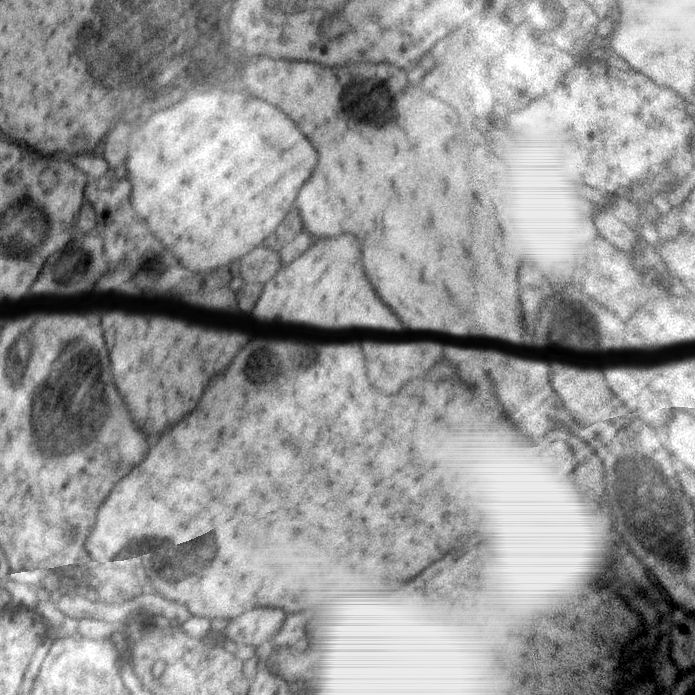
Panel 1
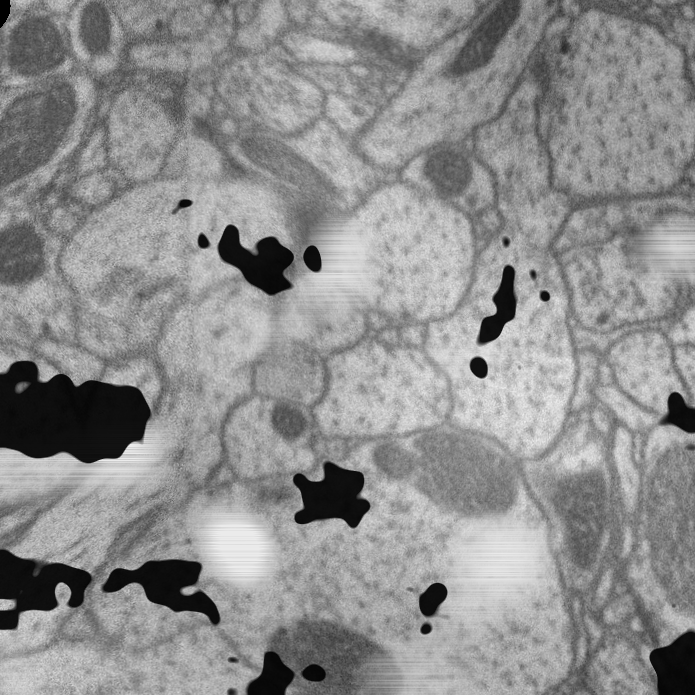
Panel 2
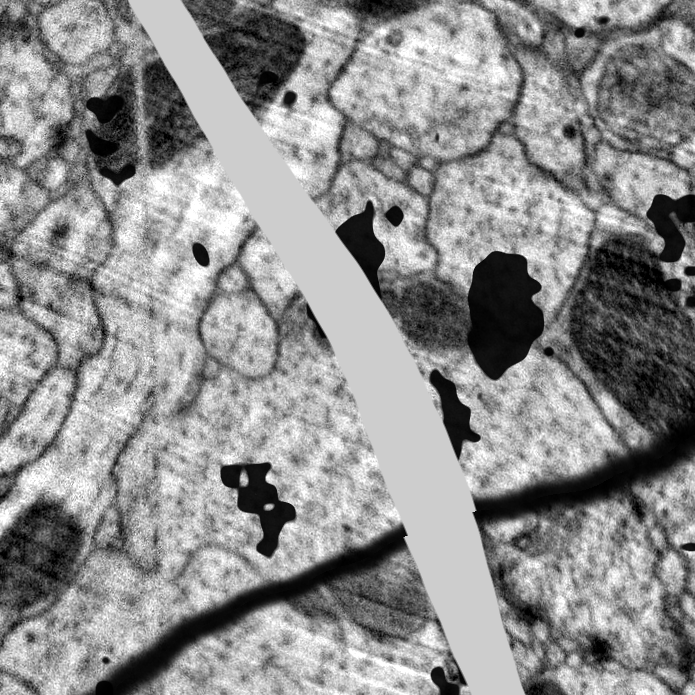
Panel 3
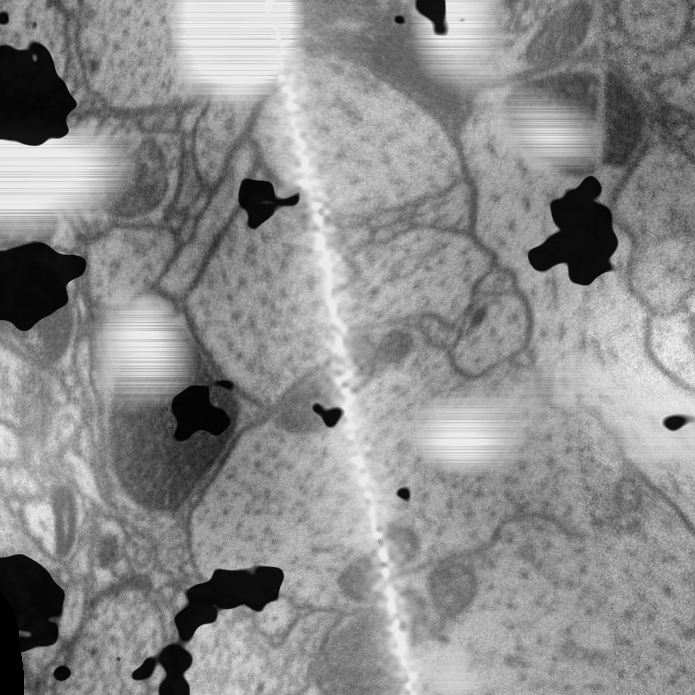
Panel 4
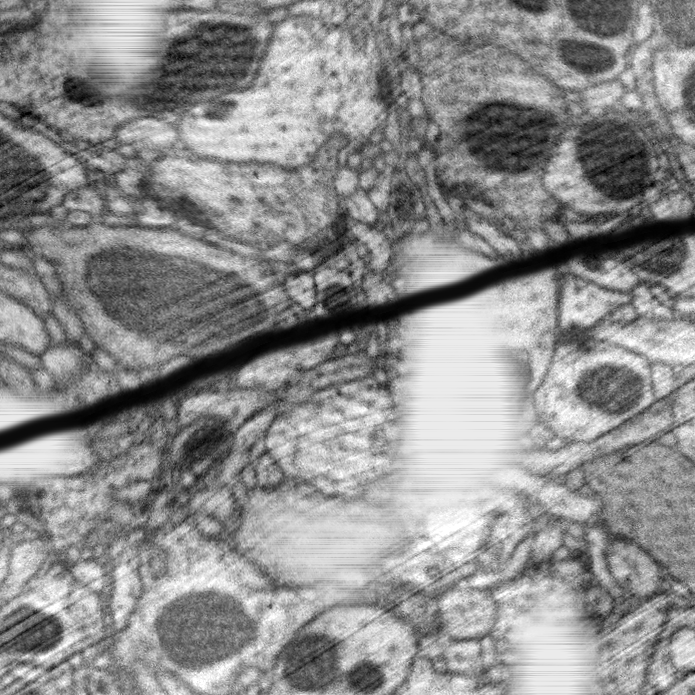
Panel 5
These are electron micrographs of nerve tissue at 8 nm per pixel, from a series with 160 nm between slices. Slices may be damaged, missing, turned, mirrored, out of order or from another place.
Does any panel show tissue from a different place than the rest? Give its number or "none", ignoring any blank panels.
5

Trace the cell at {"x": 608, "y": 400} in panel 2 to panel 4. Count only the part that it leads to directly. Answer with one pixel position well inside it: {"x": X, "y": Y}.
{"x": 191, "y": 259}

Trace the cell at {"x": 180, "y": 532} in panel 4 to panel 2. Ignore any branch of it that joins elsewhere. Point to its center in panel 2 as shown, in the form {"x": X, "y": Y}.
{"x": 573, "y": 480}

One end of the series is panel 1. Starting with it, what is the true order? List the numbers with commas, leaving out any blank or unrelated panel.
1, 3, 4, 2

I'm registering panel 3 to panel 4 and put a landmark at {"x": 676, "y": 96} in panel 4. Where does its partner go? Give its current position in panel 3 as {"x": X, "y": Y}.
{"x": 66, "y": 116}

